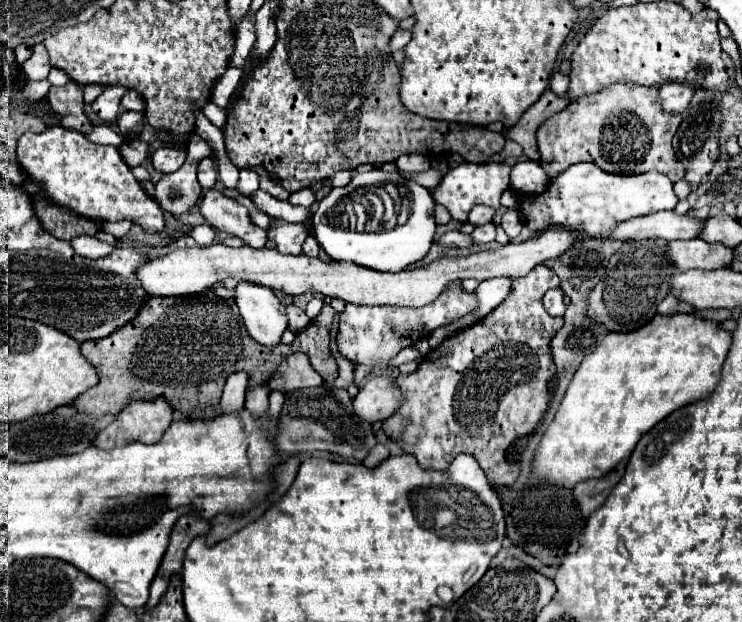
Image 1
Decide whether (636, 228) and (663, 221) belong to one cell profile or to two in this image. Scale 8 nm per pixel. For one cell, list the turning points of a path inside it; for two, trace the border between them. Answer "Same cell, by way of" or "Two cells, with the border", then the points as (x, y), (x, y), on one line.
Same cell, by way of (650, 225)

